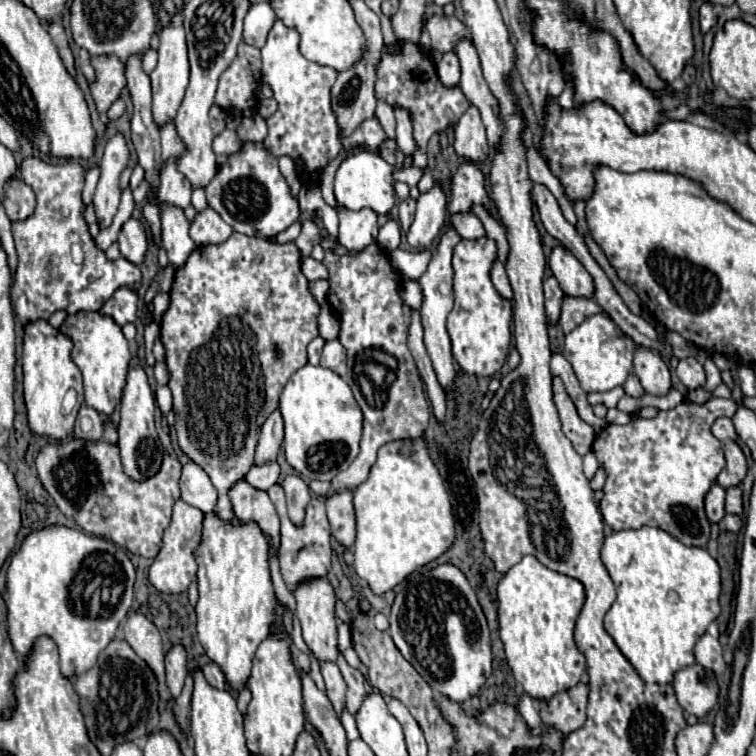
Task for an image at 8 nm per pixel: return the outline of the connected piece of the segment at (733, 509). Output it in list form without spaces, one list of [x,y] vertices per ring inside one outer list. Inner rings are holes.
[[[730,487],[726,491],[726,513],[742,515],[742,491],[740,491],[740,487]]]

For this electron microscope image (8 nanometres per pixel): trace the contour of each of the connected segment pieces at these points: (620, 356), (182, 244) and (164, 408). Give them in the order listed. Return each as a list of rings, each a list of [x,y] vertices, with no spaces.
[[[598,313],[586,317],[576,329],[566,335],[566,345],[562,353],[568,353],[566,359],[572,363],[574,373],[586,393],[610,391],[622,385],[632,371],[634,341],[630,341],[630,337],[626,337],[606,313]]]
[[[162,207],[162,247],[166,249],[168,261],[174,271],[186,265],[190,253],[196,249],[194,241],[188,235],[190,223],[184,217],[184,211],[178,207]]]
[[[168,385],[156,389],[156,403],[158,403],[162,415],[168,415],[172,411],[172,393],[170,393]]]

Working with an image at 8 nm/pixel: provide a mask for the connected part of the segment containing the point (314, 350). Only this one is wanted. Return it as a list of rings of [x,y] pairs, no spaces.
[[[316,337],[316,339],[312,339],[312,341],[310,341],[310,345],[308,345],[308,363],[318,365],[318,361],[320,361],[320,353],[322,353],[324,343],[326,343],[326,341],[324,341],[322,337]]]

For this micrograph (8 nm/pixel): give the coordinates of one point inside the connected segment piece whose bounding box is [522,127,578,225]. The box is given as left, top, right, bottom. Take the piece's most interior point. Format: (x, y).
(540, 172)

